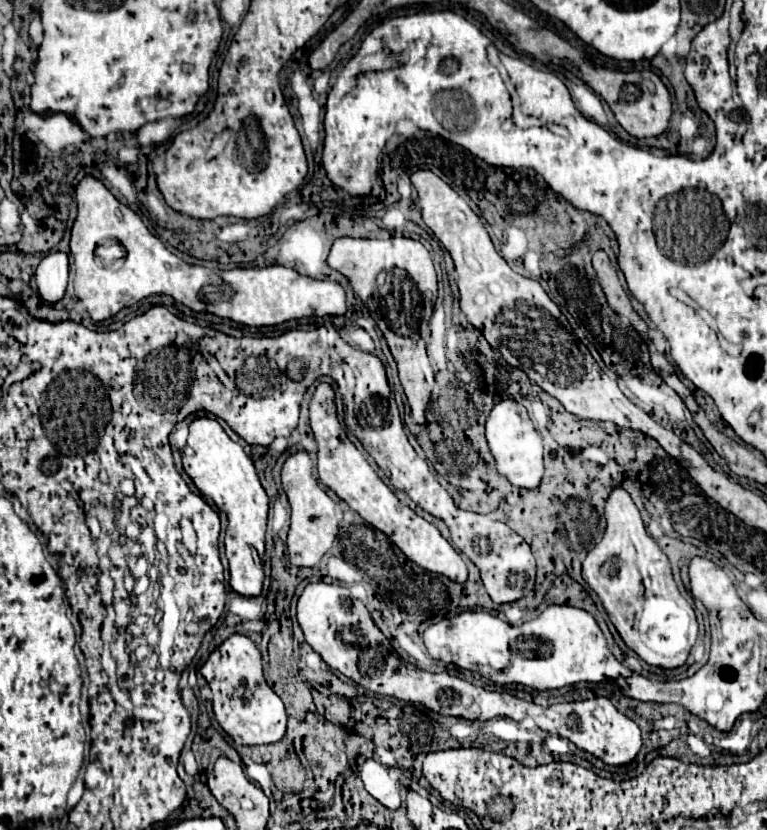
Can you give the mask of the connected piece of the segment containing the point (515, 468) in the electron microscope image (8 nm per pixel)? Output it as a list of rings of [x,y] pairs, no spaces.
[[[507,398],[495,404],[487,416],[487,442],[491,454],[497,462],[497,472],[505,476],[513,486],[519,488],[537,488],[543,478],[543,442],[541,434],[533,426],[523,404]]]

